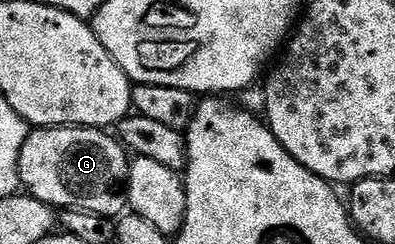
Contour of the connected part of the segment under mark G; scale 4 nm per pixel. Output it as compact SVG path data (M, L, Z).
M42 127L29 130L18 161L20 186L54 209L77 207L109 217L125 214L128 207L129 152L115 134L95 127Z

